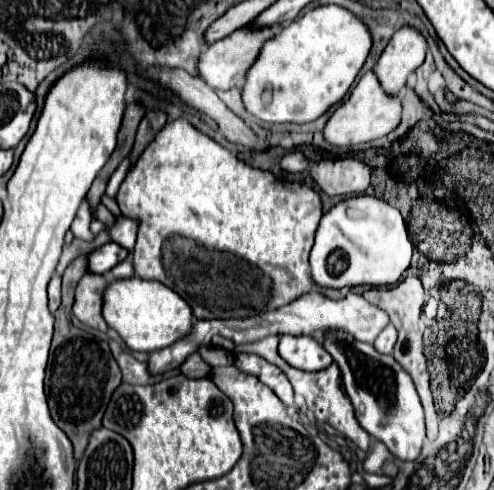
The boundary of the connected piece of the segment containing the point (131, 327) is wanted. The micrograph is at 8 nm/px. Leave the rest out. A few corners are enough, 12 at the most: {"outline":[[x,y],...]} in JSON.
{"outline":[[139,277],[109,283],[103,315],[129,349],[187,337],[191,307]]}

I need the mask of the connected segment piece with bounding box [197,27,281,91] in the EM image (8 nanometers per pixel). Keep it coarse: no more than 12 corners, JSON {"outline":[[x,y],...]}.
{"outline":[[281,27],[237,29],[209,45],[197,75],[213,89],[241,87],[257,49]]}

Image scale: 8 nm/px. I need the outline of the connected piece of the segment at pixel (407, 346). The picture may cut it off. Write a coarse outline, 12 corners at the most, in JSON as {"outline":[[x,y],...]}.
{"outline":[[417,277],[363,297],[383,309],[399,339],[395,359],[413,377],[425,409],[427,437],[439,415],[423,355],[421,309],[427,301]]}

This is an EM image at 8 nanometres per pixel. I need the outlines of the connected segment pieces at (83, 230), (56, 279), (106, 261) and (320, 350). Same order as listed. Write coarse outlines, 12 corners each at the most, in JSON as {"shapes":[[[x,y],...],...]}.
{"shapes":[[[81,203],[71,231],[76,238],[93,241],[89,205]],[[61,277],[49,281],[49,311],[61,303]],[[109,241],[89,255],[89,271],[107,273],[127,259],[127,249]],[[283,335],[279,353],[291,367],[321,371],[333,363],[309,335]]]}

